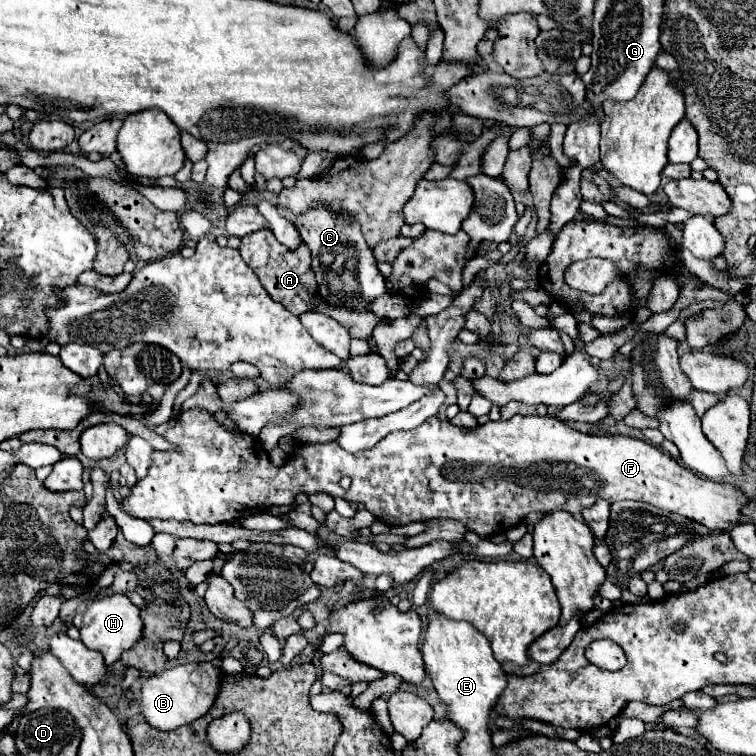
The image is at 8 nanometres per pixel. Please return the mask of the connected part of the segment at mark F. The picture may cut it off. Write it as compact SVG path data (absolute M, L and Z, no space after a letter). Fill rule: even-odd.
M203 408L183 412L177 418L177 424L171 426L163 438L175 444L177 450L153 452L149 474L133 486L129 498L123 502L125 512L133 518L173 518L189 520L193 524L221 524L235 522L257 512L267 512L271 506L289 506L299 492L325 492L365 504L377 520L389 526L425 522L431 518L453 518L461 520L479 536L493 536L495 532L503 534L521 524L529 512L553 512L557 508L565 512L581 512L583 508L593 506L597 498L603 498L609 502L643 500L655 508L677 512L689 520L705 524L711 532L729 532L741 522L741 508L749 504L743 490L725 482L705 480L643 440L629 436L589 436L551 416L513 416L509 420L487 422L471 430L457 428L451 422L441 422L433 416L419 428L391 432L371 450L355 454L345 452L337 440L325 444L297 444L279 468L271 464L269 454L257 436L245 436L243 432L225 428ZM343 476L351 478L349 490L339 486Z

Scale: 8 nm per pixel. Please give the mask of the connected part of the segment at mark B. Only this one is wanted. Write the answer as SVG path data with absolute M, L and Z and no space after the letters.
M193 662L167 668L145 680L141 688L141 714L145 720L159 730L177 730L179 726L199 720L217 698L221 684L221 670L213 662Z

